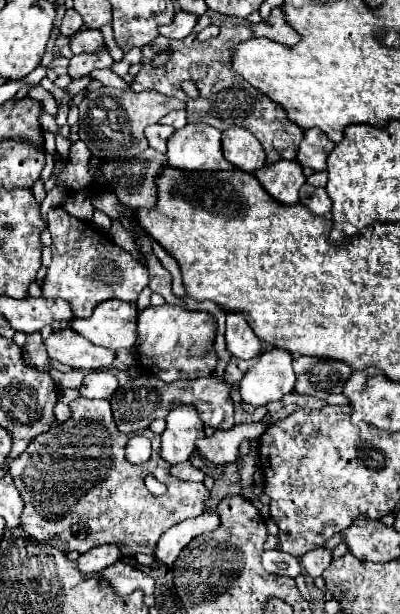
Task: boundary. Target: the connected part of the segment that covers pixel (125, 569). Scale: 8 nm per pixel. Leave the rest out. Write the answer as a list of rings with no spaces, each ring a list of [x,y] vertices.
[[[117,562],[115,566],[105,568],[105,572],[99,574],[99,582],[107,582],[107,586],[113,588],[117,596],[127,596],[133,590],[143,590],[145,596],[151,596],[155,590],[155,582],[151,576],[143,574],[141,570],[133,568],[127,562]]]

